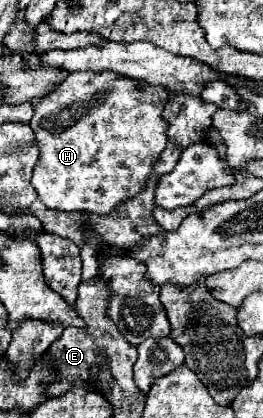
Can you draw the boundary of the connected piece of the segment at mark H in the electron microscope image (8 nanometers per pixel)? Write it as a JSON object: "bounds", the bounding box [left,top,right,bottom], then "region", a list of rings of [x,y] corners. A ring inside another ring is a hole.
{"bounds":[30,72,168,214],"region":[[[72,72],[56,90],[46,94],[30,120],[40,148],[40,160],[34,168],[32,186],[38,198],[52,210],[110,214],[120,202],[138,194],[150,176],[154,162],[166,148],[166,120],[162,118],[168,92],[164,86],[148,86],[116,72]]]}

